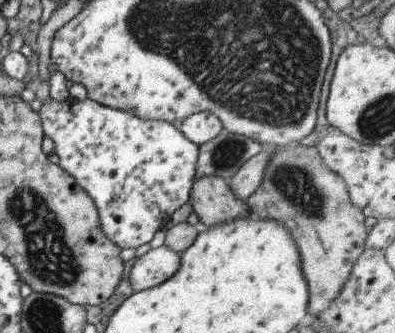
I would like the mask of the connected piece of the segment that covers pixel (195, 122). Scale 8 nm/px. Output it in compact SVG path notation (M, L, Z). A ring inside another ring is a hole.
M196 112L185 117L178 131L194 145L202 145L210 141L222 129L222 124L216 115L206 112Z

